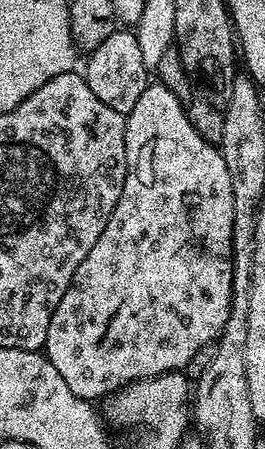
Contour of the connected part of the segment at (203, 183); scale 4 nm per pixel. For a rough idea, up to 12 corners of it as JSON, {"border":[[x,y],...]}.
{"border":[[180,98],[125,117],[122,193],[44,355],[98,402],[232,306],[232,178]]}

